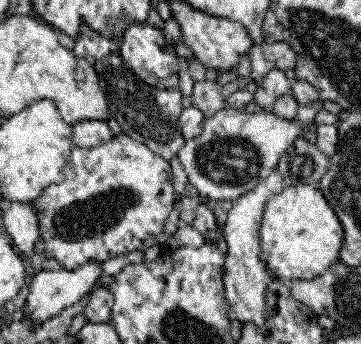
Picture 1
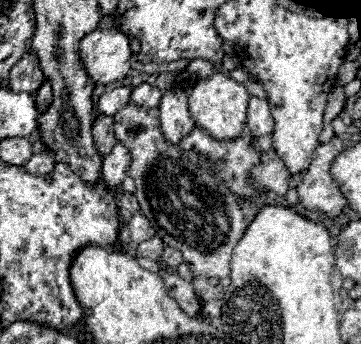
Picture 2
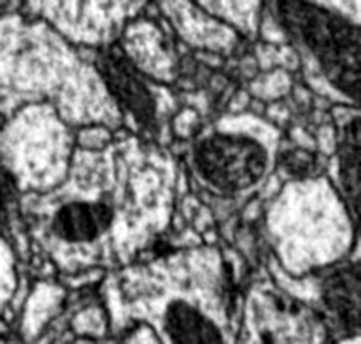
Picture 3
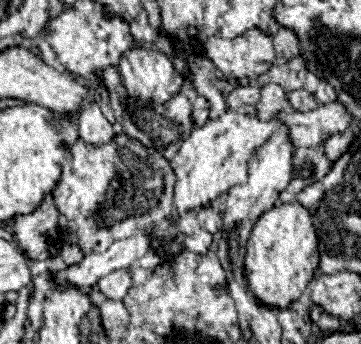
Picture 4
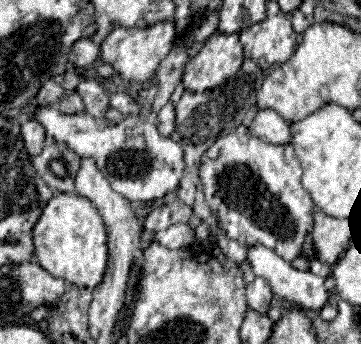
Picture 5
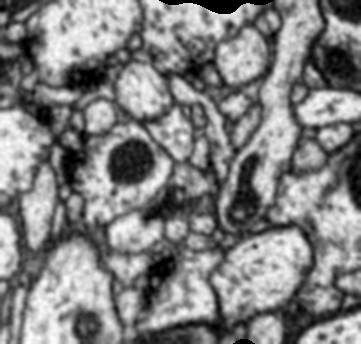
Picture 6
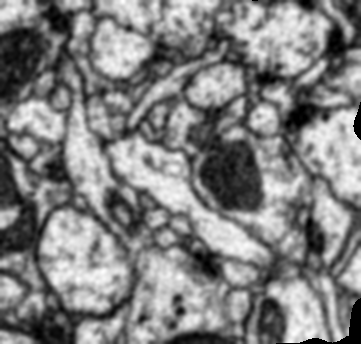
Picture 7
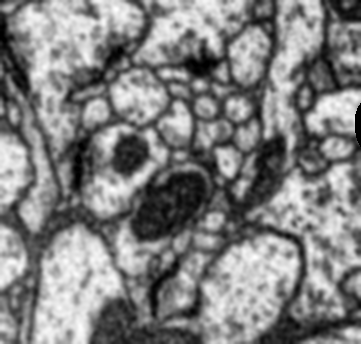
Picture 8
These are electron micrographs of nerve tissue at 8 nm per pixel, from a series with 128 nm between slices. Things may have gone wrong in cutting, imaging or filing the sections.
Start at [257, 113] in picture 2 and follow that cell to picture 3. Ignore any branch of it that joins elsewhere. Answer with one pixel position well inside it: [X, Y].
[92, 137]

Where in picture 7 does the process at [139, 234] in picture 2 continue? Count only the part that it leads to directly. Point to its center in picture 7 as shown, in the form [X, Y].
[157, 218]

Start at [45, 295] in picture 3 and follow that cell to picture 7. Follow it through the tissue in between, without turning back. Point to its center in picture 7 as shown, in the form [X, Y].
[148, 168]

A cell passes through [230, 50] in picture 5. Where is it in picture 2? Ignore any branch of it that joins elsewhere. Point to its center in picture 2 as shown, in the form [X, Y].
[218, 105]

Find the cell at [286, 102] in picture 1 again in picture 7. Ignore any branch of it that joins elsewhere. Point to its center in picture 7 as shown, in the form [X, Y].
[60, 99]

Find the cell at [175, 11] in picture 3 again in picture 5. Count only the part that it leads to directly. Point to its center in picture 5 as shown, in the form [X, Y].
[134, 53]

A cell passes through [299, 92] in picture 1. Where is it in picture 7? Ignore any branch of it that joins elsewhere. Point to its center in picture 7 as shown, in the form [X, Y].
[45, 81]

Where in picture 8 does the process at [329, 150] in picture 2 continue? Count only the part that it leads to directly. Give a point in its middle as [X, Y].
[41, 199]

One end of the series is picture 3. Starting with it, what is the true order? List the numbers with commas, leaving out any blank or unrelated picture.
3, 1, 5, 4, 7, 6, 8, 2

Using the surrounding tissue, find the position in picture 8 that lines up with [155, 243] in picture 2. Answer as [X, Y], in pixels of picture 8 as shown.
[200, 235]

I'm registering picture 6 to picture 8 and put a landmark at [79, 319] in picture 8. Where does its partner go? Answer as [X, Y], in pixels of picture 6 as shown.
[69, 320]

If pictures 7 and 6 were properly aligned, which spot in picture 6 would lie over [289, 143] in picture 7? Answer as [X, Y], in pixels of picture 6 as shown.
[70, 143]

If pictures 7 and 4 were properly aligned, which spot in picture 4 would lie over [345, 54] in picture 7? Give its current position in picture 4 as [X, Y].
[11, 55]

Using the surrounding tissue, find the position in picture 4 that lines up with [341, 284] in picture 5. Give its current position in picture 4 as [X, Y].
[25, 277]

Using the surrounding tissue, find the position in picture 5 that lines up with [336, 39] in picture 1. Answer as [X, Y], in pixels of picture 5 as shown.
[22, 44]

